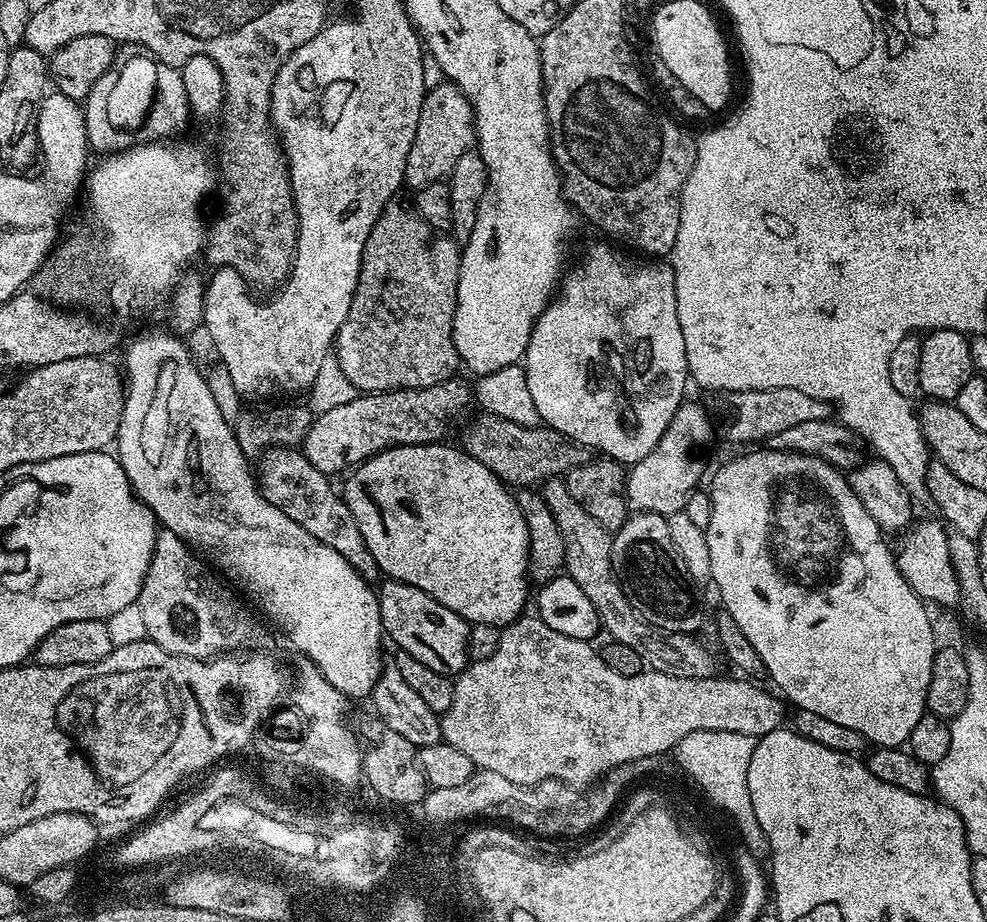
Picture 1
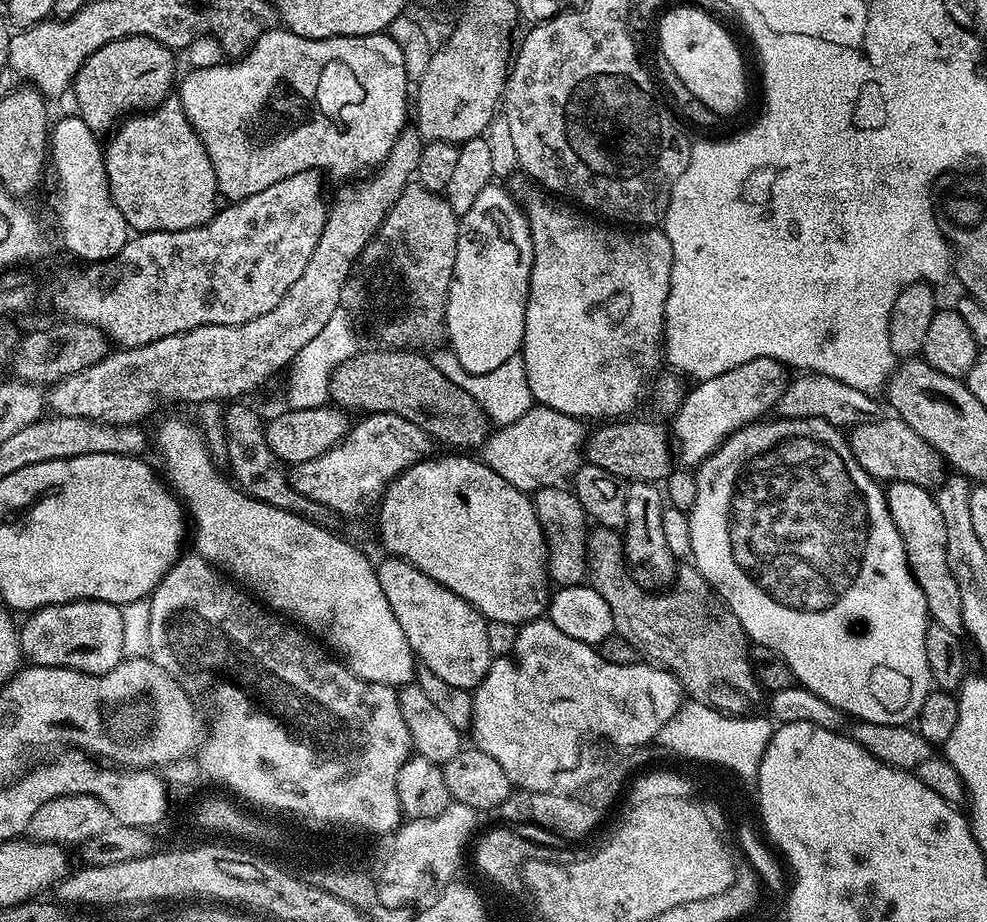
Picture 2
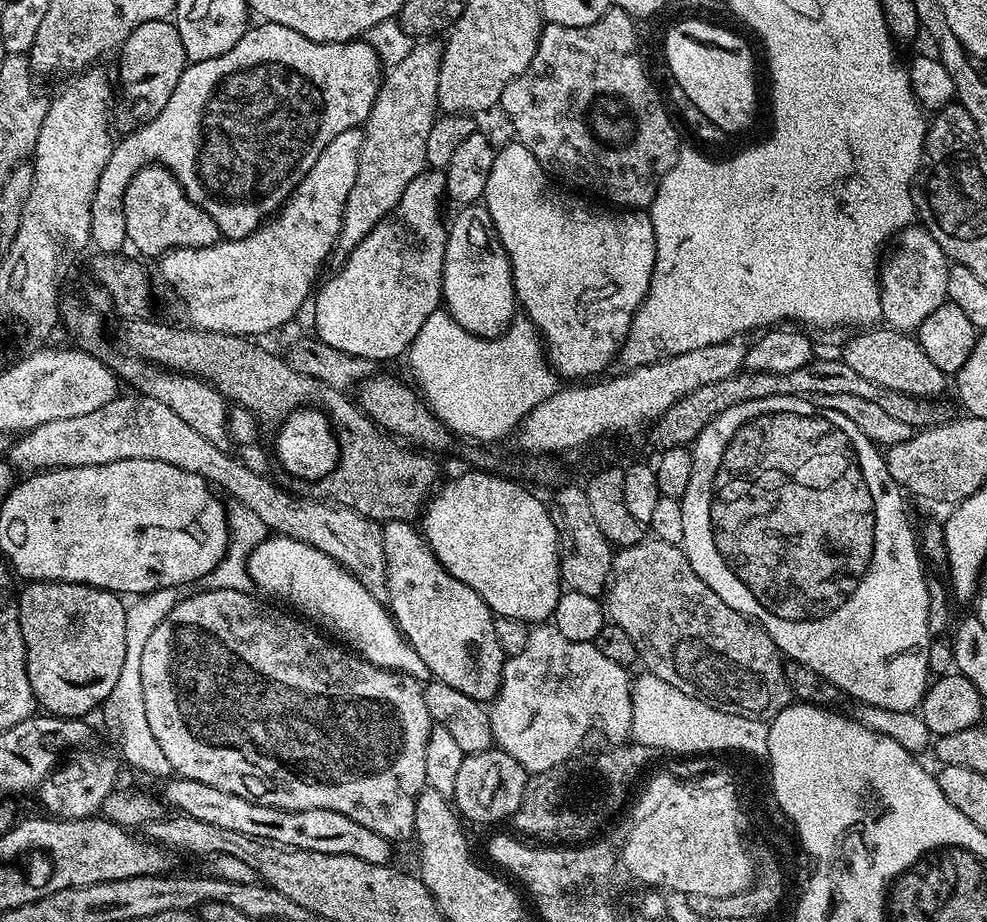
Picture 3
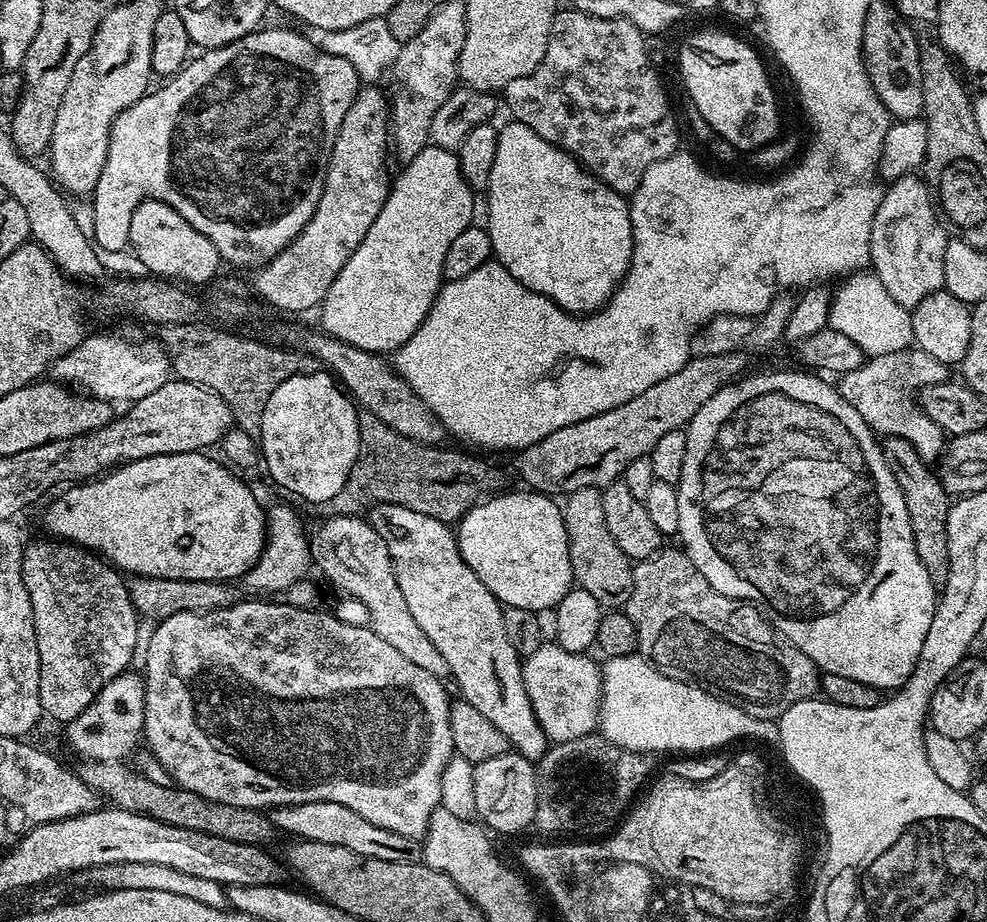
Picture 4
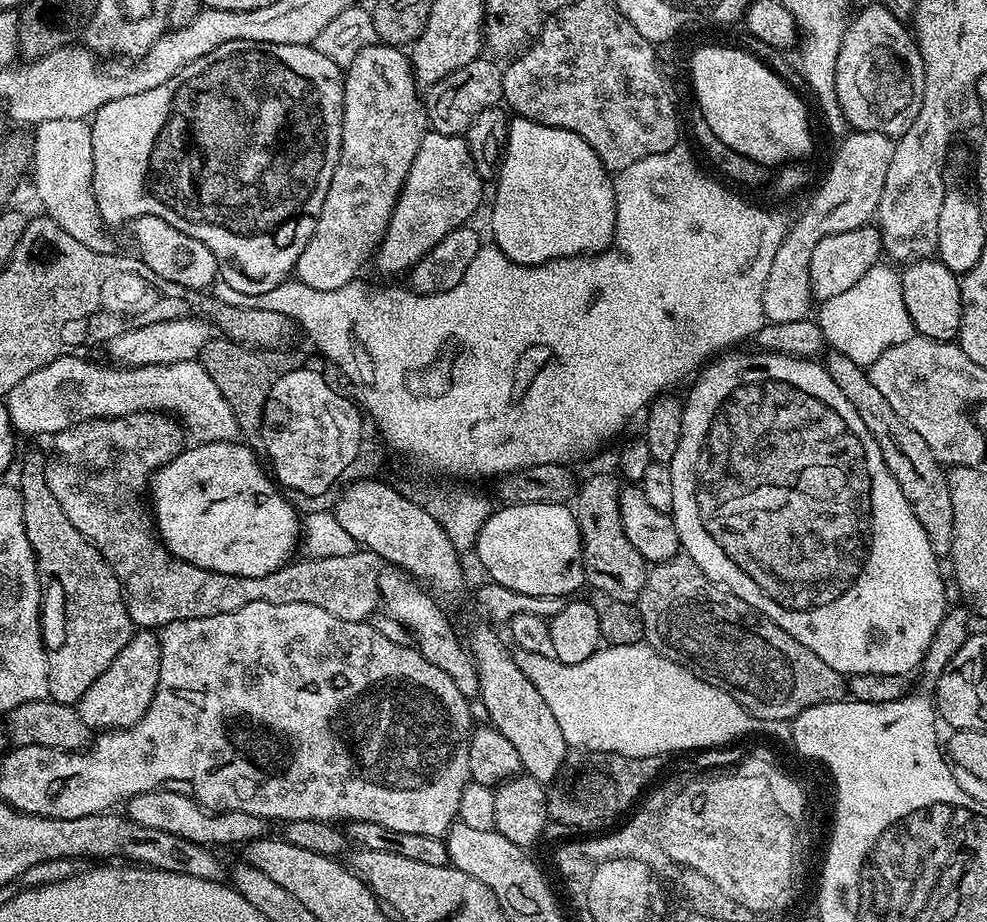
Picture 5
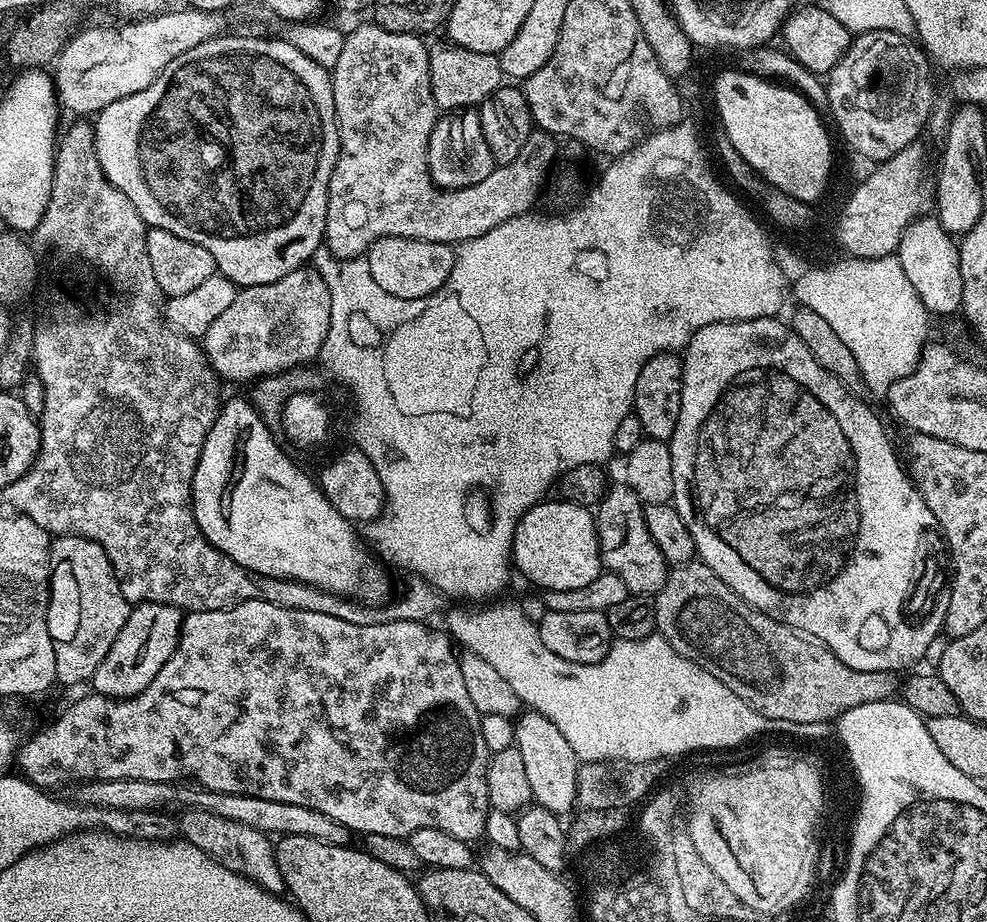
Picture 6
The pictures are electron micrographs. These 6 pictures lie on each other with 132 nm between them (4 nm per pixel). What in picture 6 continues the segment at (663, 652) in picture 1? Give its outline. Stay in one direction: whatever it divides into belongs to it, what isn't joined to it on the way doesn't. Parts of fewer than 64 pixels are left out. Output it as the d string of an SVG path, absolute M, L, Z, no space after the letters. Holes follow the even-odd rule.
M699 558L691 560L689 564L675 565L669 571L662 590L656 593L654 603L656 632L670 642L670 646L674 646L682 658L702 666L706 674L714 674L714 678L718 678L726 690L734 690L742 702L766 718L800 723L835 722L846 710L866 706L866 702L887 700L897 691L898 680L893 673L854 670L846 666L846 662L842 662L842 658L838 658L826 645L752 608Z

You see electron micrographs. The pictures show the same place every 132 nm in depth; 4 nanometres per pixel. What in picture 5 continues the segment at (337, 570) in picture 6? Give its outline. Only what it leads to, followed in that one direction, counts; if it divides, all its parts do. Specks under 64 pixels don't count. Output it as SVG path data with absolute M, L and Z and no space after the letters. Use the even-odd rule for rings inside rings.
M236 440L216 441L185 447L172 461L152 474L150 511L159 539L173 556L206 570L258 578L293 559L292 551L302 540L302 520L299 515L296 517L295 506L283 496L285 493L266 471L265 465L263 468L256 461L252 448L247 443L240 443Z

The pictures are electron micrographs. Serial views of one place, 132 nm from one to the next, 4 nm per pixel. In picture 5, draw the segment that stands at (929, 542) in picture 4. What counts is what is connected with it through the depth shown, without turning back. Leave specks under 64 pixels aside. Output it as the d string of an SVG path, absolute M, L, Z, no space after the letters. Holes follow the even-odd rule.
M835 350L829 351L823 357L822 363L830 378L834 378L838 390L846 394L850 406L858 410L858 418L866 422L866 430L870 430L874 442L878 442L878 450L882 450L882 458L890 474L894 474L902 494L906 494L906 502L910 502L914 518L922 522L922 530L926 530L926 538L930 538L937 557L947 557L952 551L954 516L945 465L940 464L938 458L934 458L922 434L918 434L914 426L906 426L906 422L902 422L902 418L894 414L894 406L890 406L890 402L886 402L886 397L874 386L874 382L870 382L867 371L861 364Z

